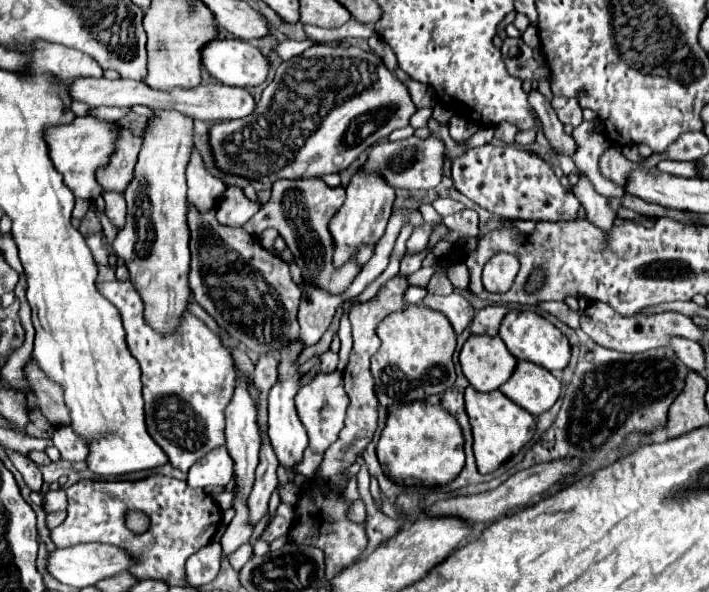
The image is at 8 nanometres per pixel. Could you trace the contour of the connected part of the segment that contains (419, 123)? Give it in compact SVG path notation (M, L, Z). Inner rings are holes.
M431 108L417 110L417 112L411 116L411 120L409 120L409 126L413 126L413 128L423 128L423 126L427 126L429 118L431 118Z

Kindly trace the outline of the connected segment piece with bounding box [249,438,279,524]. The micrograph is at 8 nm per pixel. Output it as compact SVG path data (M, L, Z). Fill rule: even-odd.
M261 438L261 458L257 466L257 478L249 496L249 510L251 510L253 524L257 524L267 512L269 496L277 486L277 466L279 462L277 462L277 456L273 452L269 438Z

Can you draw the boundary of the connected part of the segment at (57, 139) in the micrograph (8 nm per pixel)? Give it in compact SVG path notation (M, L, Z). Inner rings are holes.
M93 116L85 118L75 118L69 124L57 124L49 126L43 134L47 148L49 148L49 158L53 160L53 166L57 172L63 176L65 186L77 196L85 200L95 200L101 194L101 188L95 180L95 170L103 164L107 164L113 146L115 146L115 126L113 122L103 122Z

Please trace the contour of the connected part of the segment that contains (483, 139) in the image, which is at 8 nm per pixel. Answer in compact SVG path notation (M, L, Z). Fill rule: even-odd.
M481 126L478 131L467 141L468 148L475 148L490 143L494 138L494 127Z

